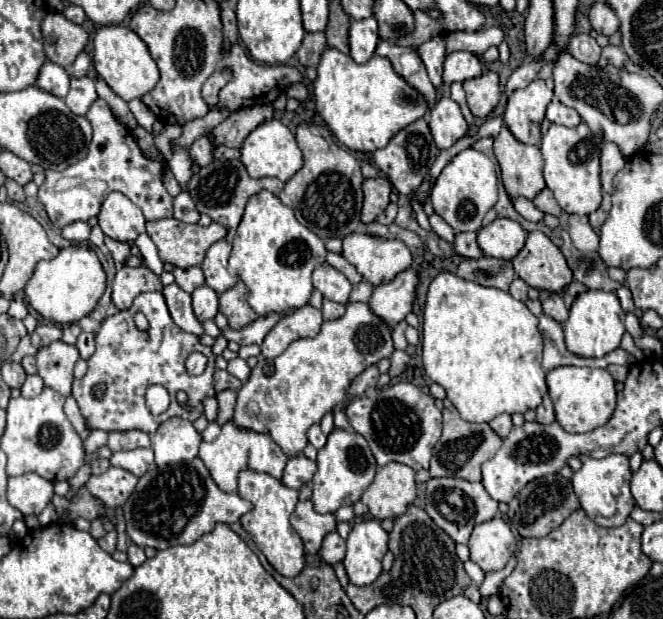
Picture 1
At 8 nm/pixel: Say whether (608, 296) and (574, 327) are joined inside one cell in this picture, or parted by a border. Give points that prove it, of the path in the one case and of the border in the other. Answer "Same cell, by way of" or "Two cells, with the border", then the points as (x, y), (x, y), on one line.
Same cell, by way of (585, 306)

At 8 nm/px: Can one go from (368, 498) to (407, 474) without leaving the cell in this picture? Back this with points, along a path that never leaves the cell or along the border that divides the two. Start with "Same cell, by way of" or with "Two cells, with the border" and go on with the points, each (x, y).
Same cell, by way of (395, 480)

